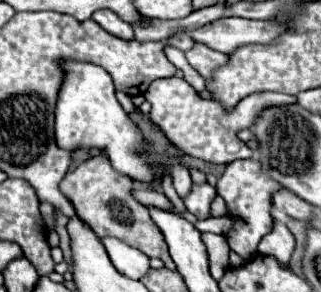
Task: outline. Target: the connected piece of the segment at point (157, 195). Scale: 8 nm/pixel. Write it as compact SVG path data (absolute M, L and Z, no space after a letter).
M136 187L136 189L134 189L134 197L145 206L151 205L163 210L174 210L172 203L164 193L155 190L146 190Z

